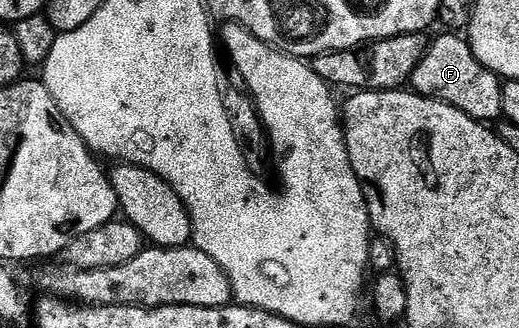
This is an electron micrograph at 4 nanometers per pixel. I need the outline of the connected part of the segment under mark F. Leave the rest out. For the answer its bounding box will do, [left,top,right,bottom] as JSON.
[411,31,503,123]

